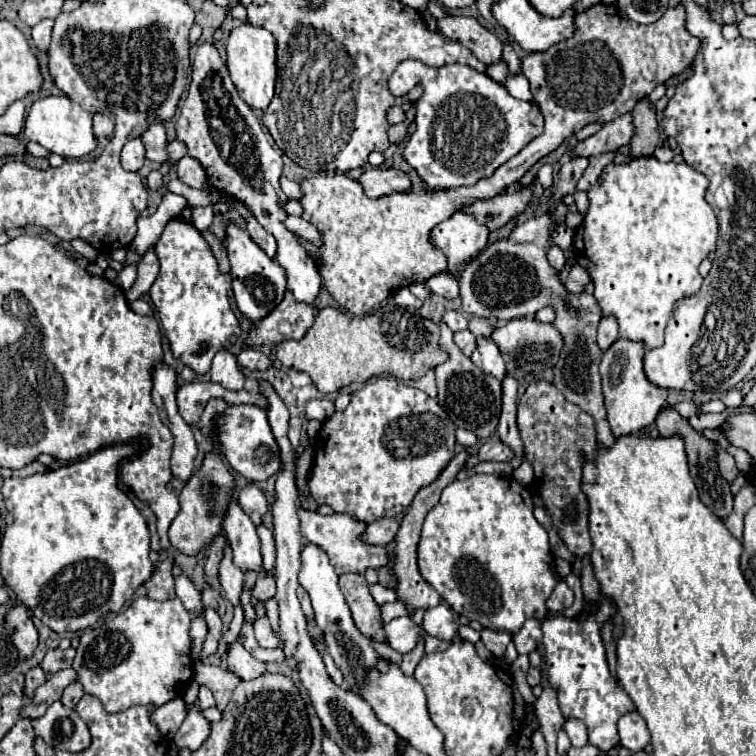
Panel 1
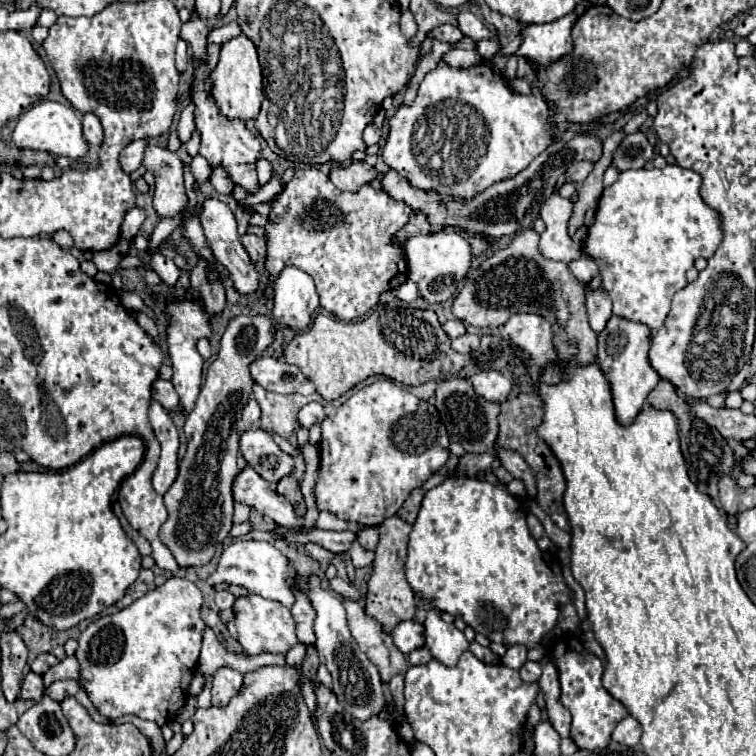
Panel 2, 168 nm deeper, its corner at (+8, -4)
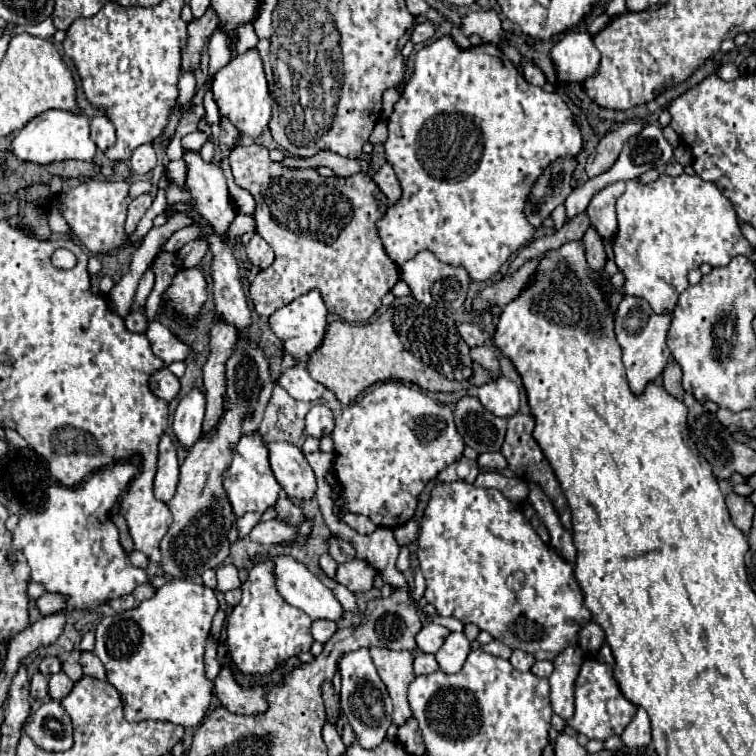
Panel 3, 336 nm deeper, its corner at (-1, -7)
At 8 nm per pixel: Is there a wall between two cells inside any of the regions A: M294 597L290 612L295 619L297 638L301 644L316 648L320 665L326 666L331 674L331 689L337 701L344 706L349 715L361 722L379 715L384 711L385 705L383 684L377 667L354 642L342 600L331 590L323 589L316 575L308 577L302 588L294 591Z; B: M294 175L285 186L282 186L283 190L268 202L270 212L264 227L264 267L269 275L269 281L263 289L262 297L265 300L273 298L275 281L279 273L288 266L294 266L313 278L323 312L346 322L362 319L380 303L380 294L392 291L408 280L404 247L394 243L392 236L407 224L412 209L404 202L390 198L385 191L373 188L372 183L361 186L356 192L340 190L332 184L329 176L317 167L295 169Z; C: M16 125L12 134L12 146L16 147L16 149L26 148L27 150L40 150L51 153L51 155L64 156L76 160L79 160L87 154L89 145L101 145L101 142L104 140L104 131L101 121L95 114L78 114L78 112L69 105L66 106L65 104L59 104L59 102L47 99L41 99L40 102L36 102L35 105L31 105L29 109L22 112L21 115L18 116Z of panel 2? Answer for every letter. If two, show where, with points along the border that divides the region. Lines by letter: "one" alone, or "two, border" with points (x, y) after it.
A: two, border (302, 587), (315, 614), (313, 621), (314, 645)
B: one
C: two, border (81, 114), (81, 132), (88, 145)

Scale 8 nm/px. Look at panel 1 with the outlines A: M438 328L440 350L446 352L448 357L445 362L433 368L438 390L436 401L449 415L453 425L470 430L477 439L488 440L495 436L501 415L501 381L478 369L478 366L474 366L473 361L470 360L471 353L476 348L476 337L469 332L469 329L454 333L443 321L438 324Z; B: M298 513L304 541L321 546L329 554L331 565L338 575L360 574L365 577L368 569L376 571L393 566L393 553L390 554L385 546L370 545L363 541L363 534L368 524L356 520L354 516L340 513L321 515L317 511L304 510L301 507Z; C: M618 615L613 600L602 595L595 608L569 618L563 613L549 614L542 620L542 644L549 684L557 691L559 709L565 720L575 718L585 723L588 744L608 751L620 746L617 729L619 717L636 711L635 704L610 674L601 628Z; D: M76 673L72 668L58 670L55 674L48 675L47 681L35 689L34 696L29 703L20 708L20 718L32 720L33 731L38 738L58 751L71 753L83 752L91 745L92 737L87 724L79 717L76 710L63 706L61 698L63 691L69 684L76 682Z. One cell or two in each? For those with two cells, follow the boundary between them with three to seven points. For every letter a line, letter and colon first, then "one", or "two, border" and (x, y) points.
A: two, border (454, 333), (452, 336), (454, 343), (469, 357)
B: one
C: one
D: two, border (60, 701), (55, 701), (40, 717), (32, 720)

